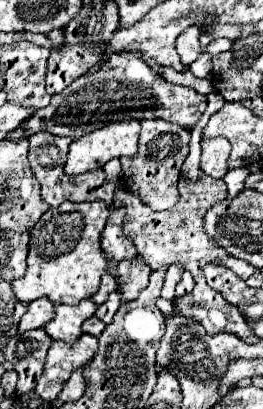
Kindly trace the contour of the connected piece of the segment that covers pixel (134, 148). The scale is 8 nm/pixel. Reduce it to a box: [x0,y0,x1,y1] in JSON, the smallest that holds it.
[64,122,140,176]

